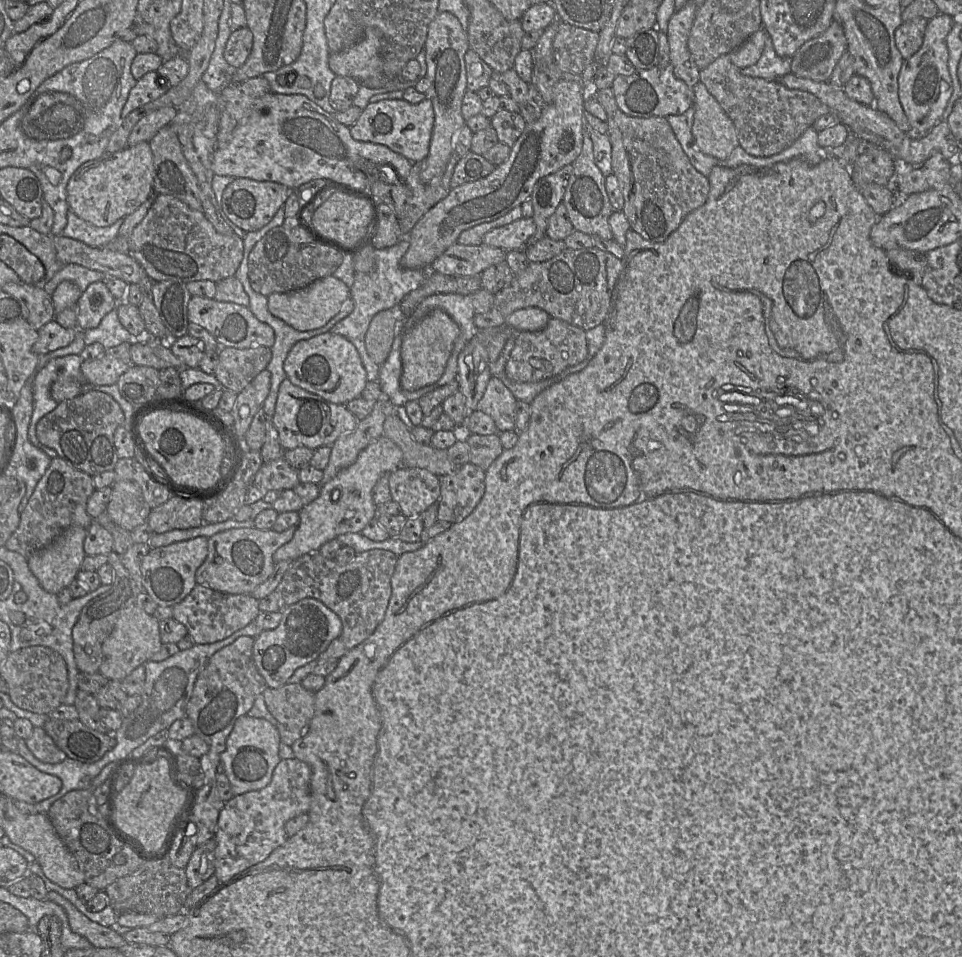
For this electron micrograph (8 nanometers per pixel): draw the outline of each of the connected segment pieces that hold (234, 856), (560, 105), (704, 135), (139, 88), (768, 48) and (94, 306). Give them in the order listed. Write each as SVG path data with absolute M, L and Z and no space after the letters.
M296 757L281 759L266 787L233 796L224 804L214 835L217 844L214 875L219 883L229 881L251 866L264 861L287 840L286 822L309 811L311 775L310 766Z
M574 81L557 82L553 88L552 103L544 105L541 116L536 121L527 124L521 136L511 147L508 159L496 166L487 177L452 188L444 199L434 205L416 223L407 236L410 247L401 260L401 266L406 269L430 269L432 263L439 256L458 242L458 238L463 231L496 220L515 207L521 206L523 202L530 199L534 186L541 178L573 164L581 153L584 142L586 124L584 104L584 90L580 83Z
M703 83L692 86L694 120L692 135L700 151L726 161L739 145L733 121Z
M156 71L148 72L138 79L122 109L123 118L135 109L162 96L167 88L166 84L164 88L162 87L161 80L162 76Z
M768 33L760 59L754 65L742 69L744 75L760 77L772 81L778 81L781 77L790 72L791 66L789 59L781 58L776 53Z
M103 281L90 284L81 293L76 314L79 330L96 328L103 317L116 308L118 301L112 296Z

